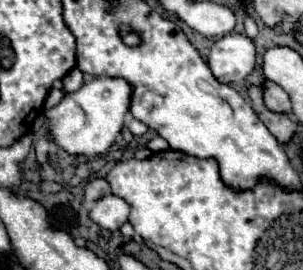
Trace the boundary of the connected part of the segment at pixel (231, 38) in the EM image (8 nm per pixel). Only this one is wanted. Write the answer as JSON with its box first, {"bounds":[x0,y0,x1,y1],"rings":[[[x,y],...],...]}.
{"bounds":[208,33,254,83],"rings":[[[228,33],[218,39],[208,55],[208,67],[220,83],[238,83],[254,69],[252,39],[238,33]]]}

